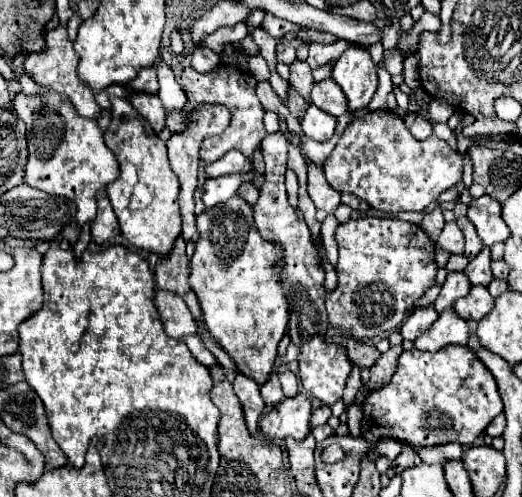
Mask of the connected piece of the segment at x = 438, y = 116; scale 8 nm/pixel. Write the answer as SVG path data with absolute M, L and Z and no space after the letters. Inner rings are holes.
M433 98L433 100L429 102L429 116L431 116L431 120L435 120L435 122L447 122L453 112L455 112L455 108L453 108L449 102L441 100L441 98Z

